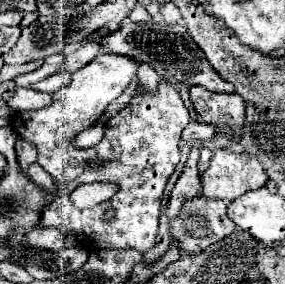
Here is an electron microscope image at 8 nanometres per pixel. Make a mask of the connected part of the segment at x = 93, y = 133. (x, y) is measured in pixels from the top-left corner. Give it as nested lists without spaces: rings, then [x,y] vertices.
[[[97,122],[91,128],[87,128],[81,134],[77,134],[77,138],[73,140],[73,146],[75,148],[93,148],[103,138],[103,132],[105,132],[105,126],[101,122]]]

